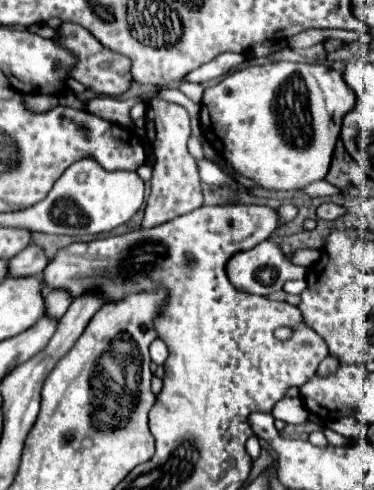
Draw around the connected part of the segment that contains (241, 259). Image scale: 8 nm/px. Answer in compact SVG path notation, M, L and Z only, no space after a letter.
M264 240L264 242L260 242L258 246L250 248L250 250L234 254L226 262L226 274L228 274L230 284L236 290L256 294L256 296L268 296L272 292L282 290L284 282L288 282L288 280L304 280L306 268L290 264L290 260L284 256L284 252L280 250L280 246L274 240Z

